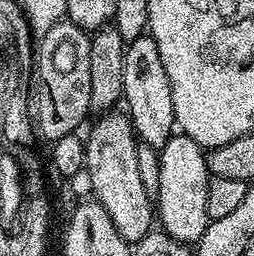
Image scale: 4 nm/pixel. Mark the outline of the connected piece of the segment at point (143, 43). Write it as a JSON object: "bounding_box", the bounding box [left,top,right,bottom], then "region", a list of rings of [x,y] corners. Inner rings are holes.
{"bounding_box":[123,33,176,151],"region":[[[149,33],[141,34],[136,40],[125,43],[123,56],[123,92],[125,113],[130,115],[130,122],[134,125],[134,133],[140,142],[161,151],[164,144],[168,144],[171,134],[175,133],[176,123],[172,108],[172,84],[168,84],[168,72],[164,72],[164,63],[160,60],[160,48],[156,48],[156,40],[152,40]]]}

